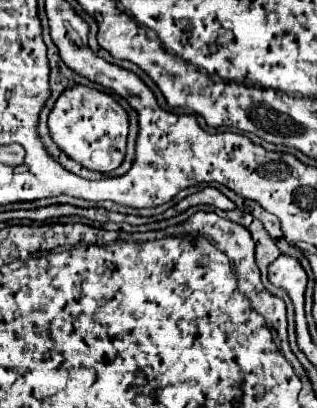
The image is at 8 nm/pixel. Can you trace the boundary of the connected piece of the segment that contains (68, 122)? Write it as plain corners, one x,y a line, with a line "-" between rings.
75,84
61,92
51,114
49,114
49,134
53,142
75,162
95,172
111,172
119,168
125,158
125,142
129,130
127,112
107,94
97,88

